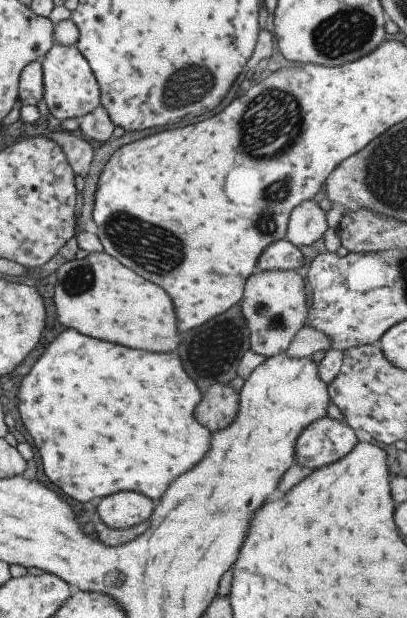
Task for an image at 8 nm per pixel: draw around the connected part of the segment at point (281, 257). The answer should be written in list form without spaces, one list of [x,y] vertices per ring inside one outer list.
[[[286,240],[267,245],[257,258],[255,271],[297,271],[303,266],[303,255]]]

